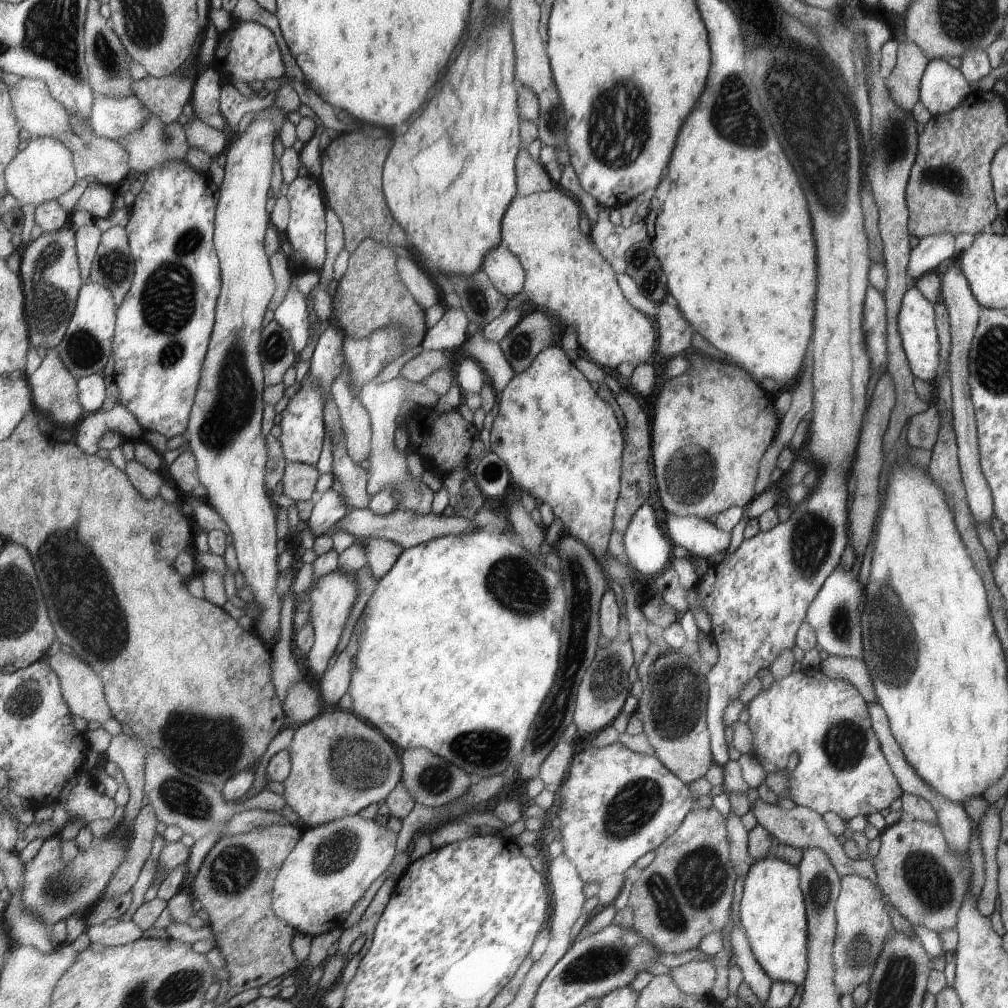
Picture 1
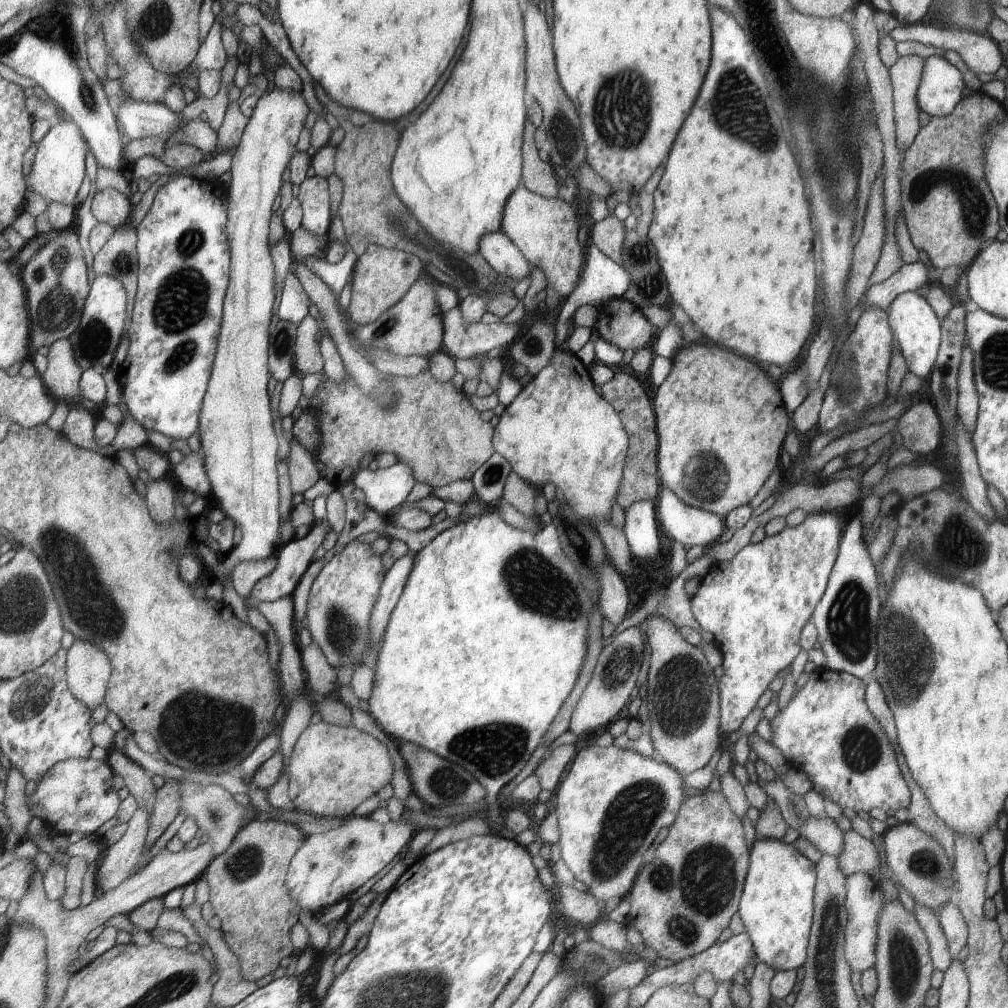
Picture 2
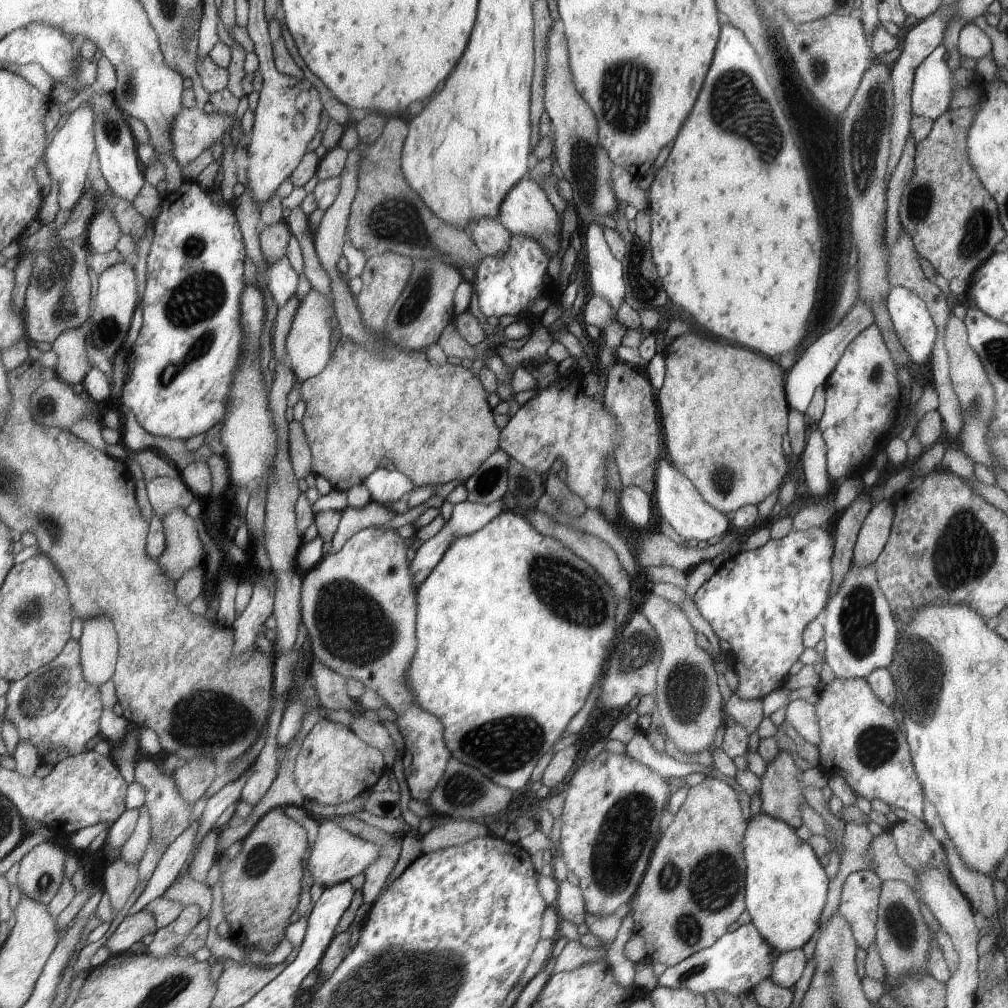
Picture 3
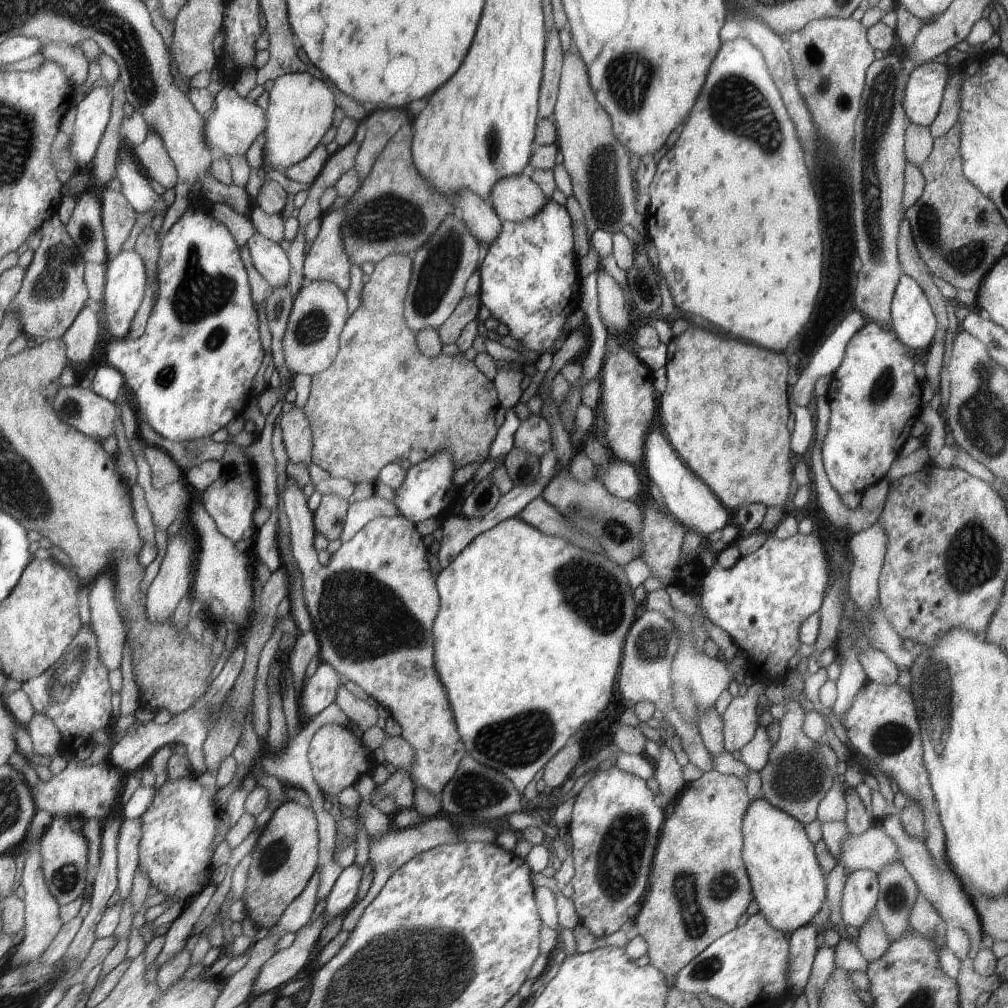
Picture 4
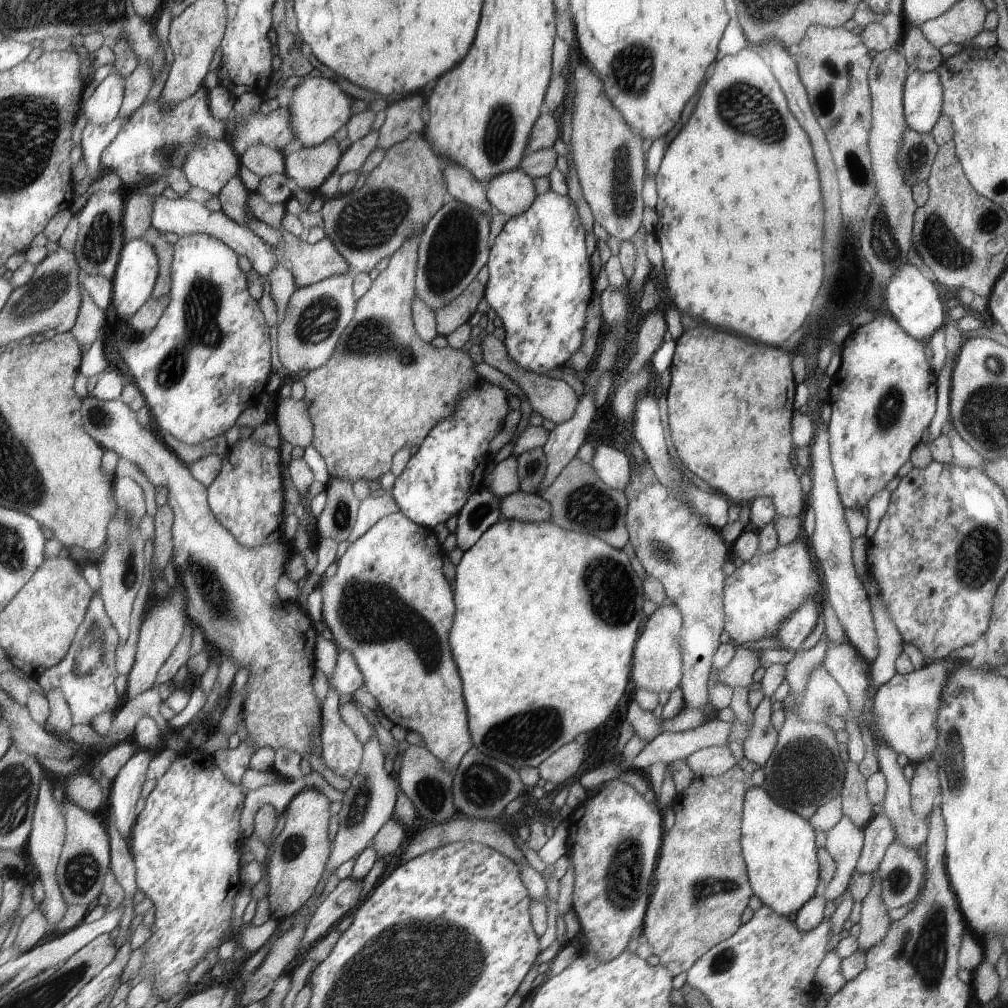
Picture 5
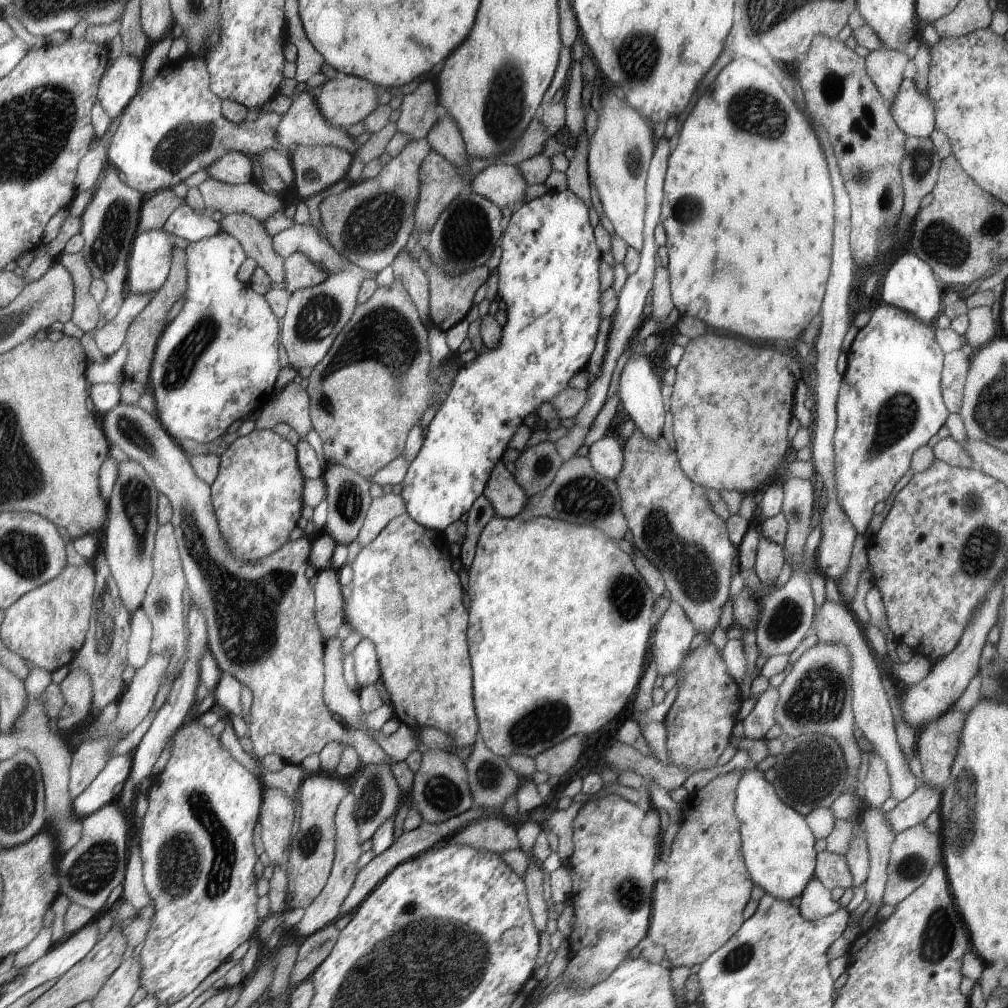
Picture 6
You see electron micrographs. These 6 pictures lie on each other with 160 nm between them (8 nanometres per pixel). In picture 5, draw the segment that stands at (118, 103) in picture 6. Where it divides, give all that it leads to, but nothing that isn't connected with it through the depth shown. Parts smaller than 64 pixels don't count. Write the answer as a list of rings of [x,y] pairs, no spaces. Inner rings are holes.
[[[116,71],[112,72],[99,84],[93,96],[83,101],[81,113],[89,123],[107,124],[119,117],[125,98],[126,78]]]

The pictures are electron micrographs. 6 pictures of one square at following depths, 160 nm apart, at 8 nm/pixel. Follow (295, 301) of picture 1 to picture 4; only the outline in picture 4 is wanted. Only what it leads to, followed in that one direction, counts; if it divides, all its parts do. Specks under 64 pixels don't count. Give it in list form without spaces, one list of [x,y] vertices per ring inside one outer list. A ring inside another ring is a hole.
[[[261,233],[254,234],[247,245],[256,270],[269,282],[270,291],[290,282],[292,264],[281,243]]]

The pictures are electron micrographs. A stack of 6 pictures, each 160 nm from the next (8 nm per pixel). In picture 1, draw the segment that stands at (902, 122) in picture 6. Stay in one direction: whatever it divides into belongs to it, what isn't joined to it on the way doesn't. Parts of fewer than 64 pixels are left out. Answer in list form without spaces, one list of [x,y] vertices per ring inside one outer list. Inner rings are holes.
[[[941,58],[931,59],[926,64],[918,84],[918,99],[933,116],[947,114],[970,92],[962,71]]]

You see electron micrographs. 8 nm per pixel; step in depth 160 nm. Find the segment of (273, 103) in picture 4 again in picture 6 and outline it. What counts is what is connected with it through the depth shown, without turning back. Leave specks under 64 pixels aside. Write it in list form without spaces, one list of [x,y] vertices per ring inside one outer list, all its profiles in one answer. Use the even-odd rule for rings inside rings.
[[[357,75],[328,80],[316,90],[318,105],[326,119],[348,129],[370,116],[379,106],[381,88]]]

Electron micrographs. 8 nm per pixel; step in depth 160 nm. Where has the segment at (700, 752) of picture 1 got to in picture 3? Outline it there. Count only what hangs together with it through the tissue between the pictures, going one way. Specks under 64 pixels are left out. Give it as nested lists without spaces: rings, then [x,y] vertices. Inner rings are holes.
[[[649,595],[641,606],[641,614],[651,622],[662,646],[662,657],[656,672],[654,698],[660,727],[675,746],[689,753],[709,749],[715,729],[725,719],[724,703],[717,689],[717,676],[713,669],[713,657],[696,643],[695,629],[683,611],[659,595]]]

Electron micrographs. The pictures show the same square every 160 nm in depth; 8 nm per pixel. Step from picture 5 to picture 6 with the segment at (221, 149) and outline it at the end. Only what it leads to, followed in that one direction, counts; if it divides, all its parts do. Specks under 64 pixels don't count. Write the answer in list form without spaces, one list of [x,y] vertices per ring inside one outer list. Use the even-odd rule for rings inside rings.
[[[239,151],[227,153],[225,157],[220,158],[214,165],[207,168],[209,177],[232,184],[240,185],[248,182],[254,182],[253,162],[251,157]]]

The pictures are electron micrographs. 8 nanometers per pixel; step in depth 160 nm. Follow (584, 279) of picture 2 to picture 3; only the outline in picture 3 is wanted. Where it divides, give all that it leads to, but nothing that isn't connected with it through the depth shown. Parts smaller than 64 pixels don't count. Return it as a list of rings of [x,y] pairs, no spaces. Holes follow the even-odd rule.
[[[591,224],[582,236],[587,260],[587,286],[592,295],[605,297],[615,313],[623,296],[622,264],[611,254],[602,227]]]

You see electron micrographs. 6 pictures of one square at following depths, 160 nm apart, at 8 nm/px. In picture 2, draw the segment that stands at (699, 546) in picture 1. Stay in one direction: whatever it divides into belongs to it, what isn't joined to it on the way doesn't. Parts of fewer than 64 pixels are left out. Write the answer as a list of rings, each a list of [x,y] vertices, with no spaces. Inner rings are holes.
[[[661,487],[656,505],[656,518],[673,541],[685,548],[709,548],[725,531],[719,515],[686,505],[669,487]]]

